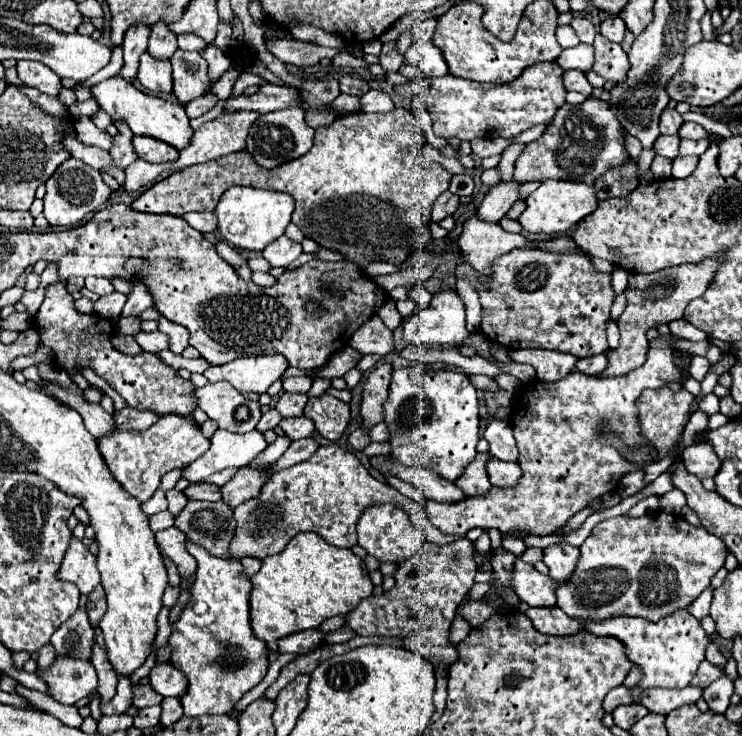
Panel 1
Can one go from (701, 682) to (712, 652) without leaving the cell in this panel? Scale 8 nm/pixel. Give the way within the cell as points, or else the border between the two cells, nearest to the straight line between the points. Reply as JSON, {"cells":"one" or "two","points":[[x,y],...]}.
{"cells":"two","points":[[706,659],[714,666],[723,669]]}

